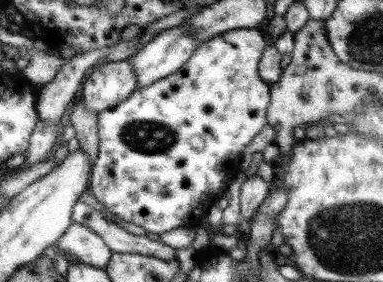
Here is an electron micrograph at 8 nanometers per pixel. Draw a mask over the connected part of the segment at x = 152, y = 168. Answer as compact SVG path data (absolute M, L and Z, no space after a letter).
M240 28L223 32L200 43L186 64L174 74L158 80L150 86L137 88L125 101L100 111L98 113L99 153L89 177L89 185L92 187L92 194L97 203L104 205L111 215L123 221L137 224L148 234L153 233L161 236L179 227L195 227L202 218L206 217L210 206L213 206L217 198L221 198L221 193L225 191L222 188L228 188L231 178L241 172L240 162L242 162L244 148L268 124L267 110L268 104L270 104L271 85L258 75L258 65L266 45L264 35L258 29Z

